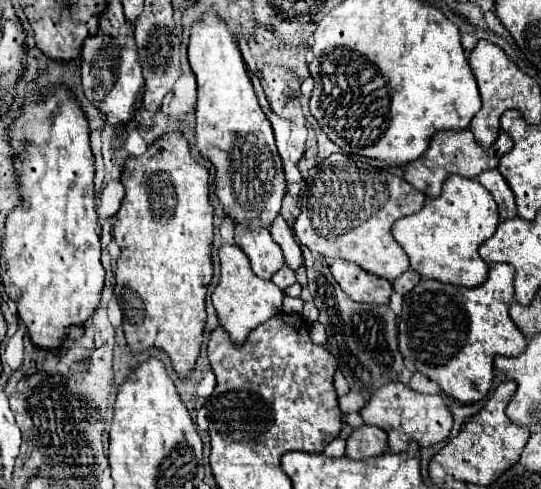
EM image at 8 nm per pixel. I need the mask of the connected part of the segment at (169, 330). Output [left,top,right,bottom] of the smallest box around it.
[113,130,213,376]

